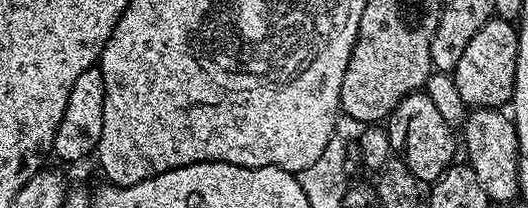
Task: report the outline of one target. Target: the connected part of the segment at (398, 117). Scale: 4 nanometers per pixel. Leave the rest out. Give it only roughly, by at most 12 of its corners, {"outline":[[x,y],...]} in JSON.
{"outline":[[424,91],[386,121],[391,152],[421,183],[457,160],[458,137]]}

